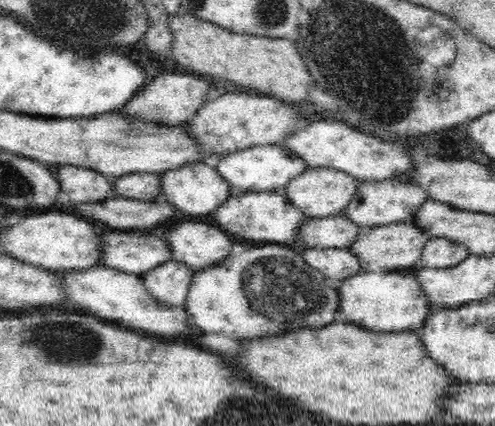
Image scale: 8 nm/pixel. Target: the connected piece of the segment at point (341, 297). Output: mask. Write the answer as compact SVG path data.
M366 270L333 283L336 286L340 322L352 323L372 332L408 331L420 328L431 314L430 303L409 271Z

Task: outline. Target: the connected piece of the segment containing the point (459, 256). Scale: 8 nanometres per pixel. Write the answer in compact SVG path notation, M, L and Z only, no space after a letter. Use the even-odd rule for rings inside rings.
M428 238L420 258L420 264L427 268L454 267L469 258L467 249L462 244L444 238Z

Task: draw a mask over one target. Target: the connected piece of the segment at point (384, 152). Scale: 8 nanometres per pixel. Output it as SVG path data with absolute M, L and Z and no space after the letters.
M309 121L304 126L292 130L278 144L286 147L290 155L296 155L304 160L308 167L333 168L356 177L359 181L392 179L392 176L398 176L412 166L410 163L412 150L408 150L406 146L382 142L366 132L352 130L342 122Z

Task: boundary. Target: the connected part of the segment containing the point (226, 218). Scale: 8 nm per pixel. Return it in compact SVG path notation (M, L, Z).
M262 191L248 193L233 193L226 202L222 202L214 212L214 225L232 238L243 238L249 243L283 245L292 244L297 240L300 228L308 217L300 212L300 209L288 203L288 199L280 191Z

